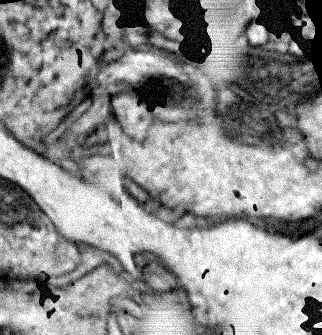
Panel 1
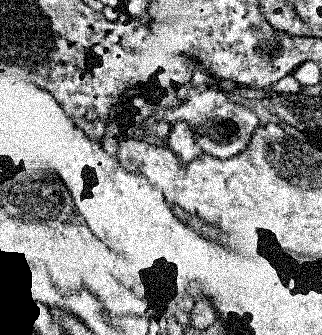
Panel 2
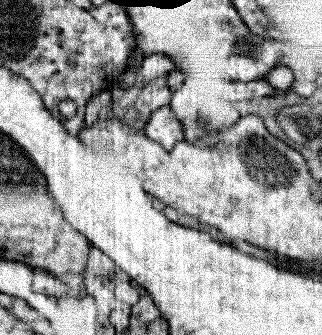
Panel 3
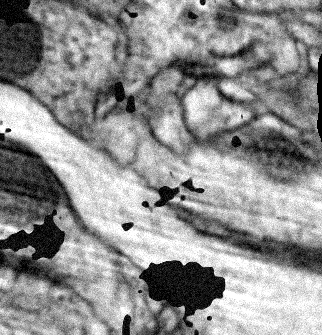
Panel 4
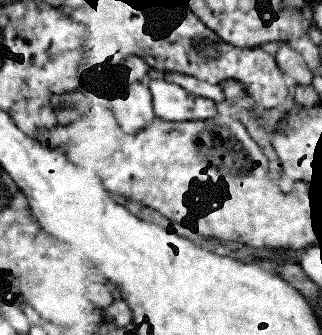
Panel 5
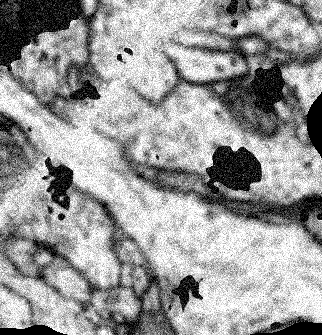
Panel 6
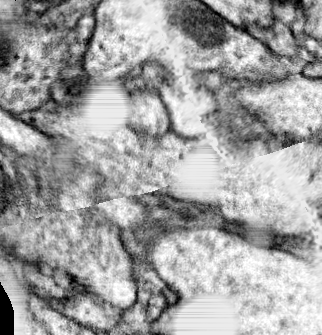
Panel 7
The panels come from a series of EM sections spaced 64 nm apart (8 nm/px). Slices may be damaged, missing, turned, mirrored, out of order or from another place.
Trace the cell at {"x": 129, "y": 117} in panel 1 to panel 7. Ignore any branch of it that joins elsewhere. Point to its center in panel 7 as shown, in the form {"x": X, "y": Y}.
{"x": 147, "y": 113}

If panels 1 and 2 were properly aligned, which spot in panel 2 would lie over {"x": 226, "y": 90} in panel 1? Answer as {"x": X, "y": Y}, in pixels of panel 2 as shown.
{"x": 276, "y": 129}

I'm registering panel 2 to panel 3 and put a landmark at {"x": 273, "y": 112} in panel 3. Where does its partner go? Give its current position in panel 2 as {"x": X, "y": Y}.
{"x": 290, "y": 110}

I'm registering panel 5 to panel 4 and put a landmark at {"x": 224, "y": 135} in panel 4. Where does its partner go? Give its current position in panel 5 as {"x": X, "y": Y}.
{"x": 187, "y": 125}

